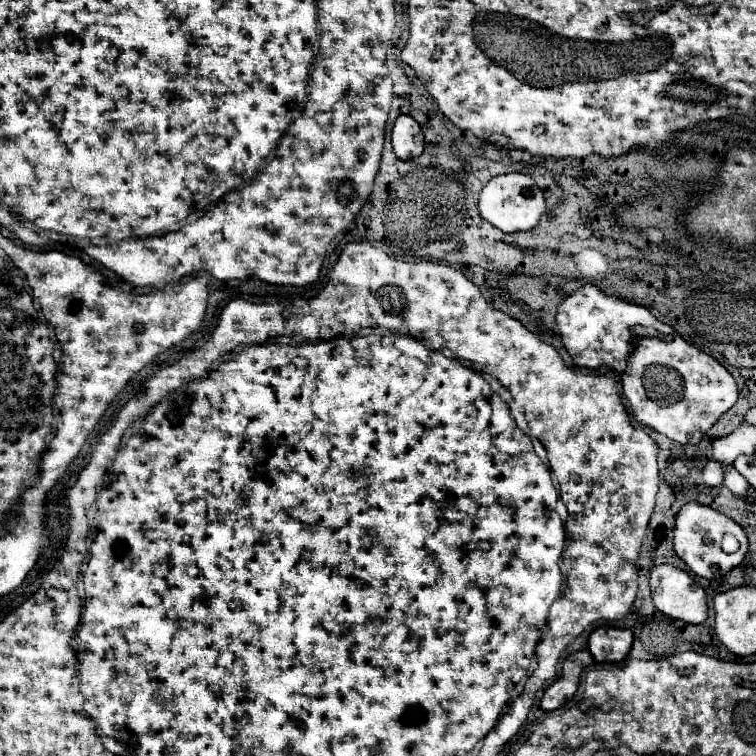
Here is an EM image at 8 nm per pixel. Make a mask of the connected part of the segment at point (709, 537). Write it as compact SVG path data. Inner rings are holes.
M687 502L683 504L683 508L679 510L677 518L675 518L675 530L673 530L673 548L675 548L675 554L701 578L707 578L707 580L717 580L717 578L723 578L729 570L733 570L735 566L739 566L747 554L747 536L743 532L743 528L737 524L737 522L731 522L731 518L719 514L717 510L705 506L705 504L699 504L699 502ZM723 534L733 534L741 548L733 554L725 554L721 550L721 540L723 540Z

